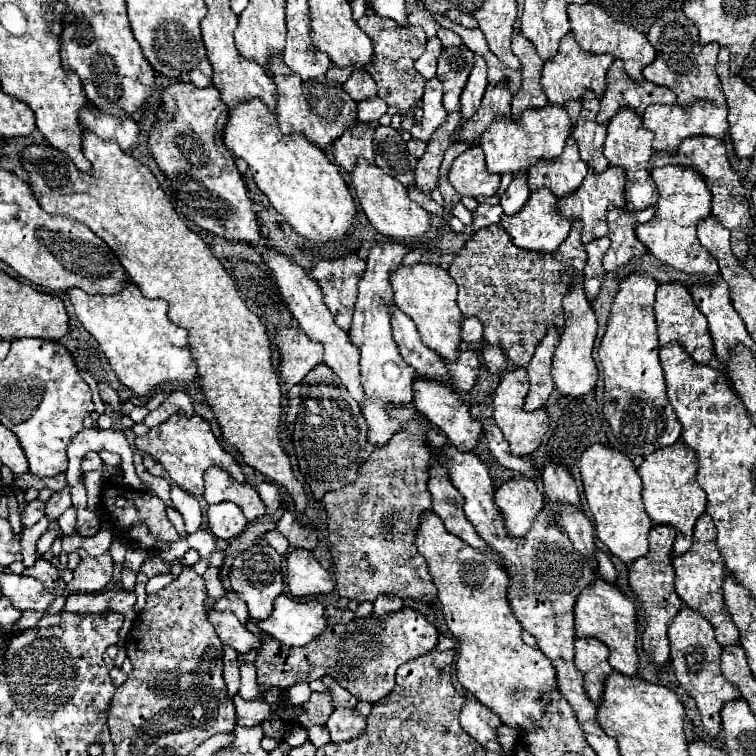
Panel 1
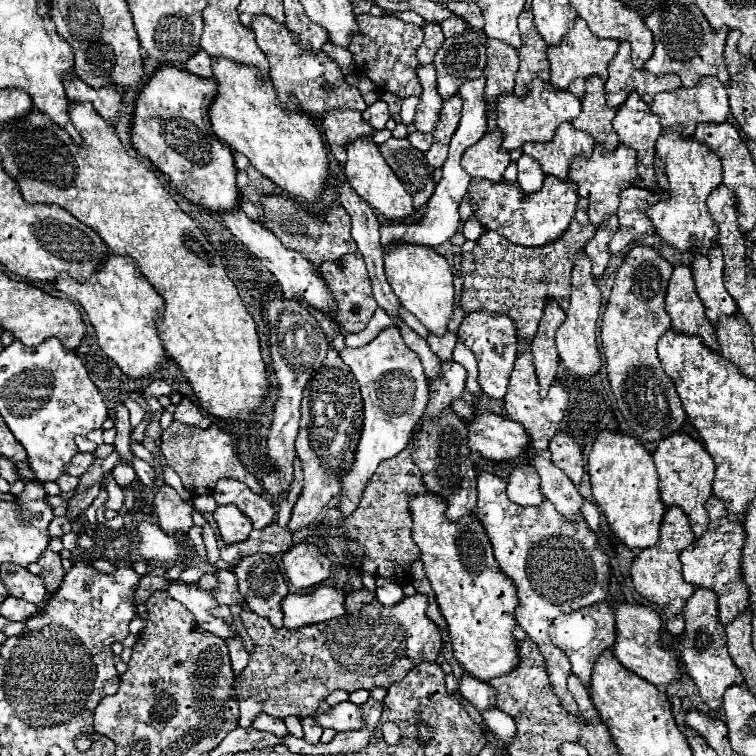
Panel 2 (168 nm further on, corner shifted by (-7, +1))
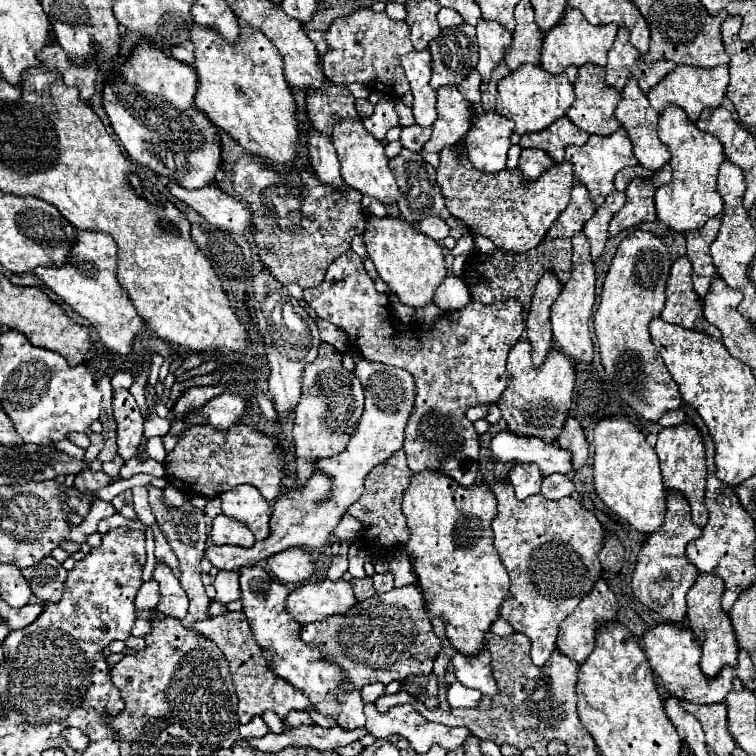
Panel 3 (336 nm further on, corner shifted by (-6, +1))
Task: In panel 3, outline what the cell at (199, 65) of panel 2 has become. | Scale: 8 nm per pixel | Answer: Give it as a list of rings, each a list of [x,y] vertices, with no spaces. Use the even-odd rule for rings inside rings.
[[[186,40],[186,42],[182,42],[182,44],[178,44],[178,46],[174,46],[172,48],[172,56],[176,58],[176,60],[182,60],[182,62],[186,62],[186,64],[192,64],[194,60],[194,44],[190,42],[190,40]]]

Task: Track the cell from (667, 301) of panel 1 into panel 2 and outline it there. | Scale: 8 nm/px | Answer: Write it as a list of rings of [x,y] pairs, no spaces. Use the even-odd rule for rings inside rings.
[[[677,266],[673,270],[665,296],[665,310],[671,316],[671,326],[675,332],[687,336],[701,336],[703,344],[709,350],[719,352],[717,332],[705,316],[705,306],[697,296],[691,268]]]

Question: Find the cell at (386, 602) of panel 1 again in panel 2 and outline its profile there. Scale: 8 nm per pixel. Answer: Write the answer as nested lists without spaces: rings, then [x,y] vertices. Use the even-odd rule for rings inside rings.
[[[377,578],[377,600],[383,606],[395,606],[405,598],[403,588],[393,582],[393,580],[385,580],[385,578]]]

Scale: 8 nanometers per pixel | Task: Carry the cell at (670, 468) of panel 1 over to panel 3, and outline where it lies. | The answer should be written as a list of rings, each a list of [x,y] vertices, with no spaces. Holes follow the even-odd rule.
[[[678,424],[672,428],[662,428],[656,442],[656,454],[660,458],[660,470],[664,478],[664,486],[670,490],[678,490],[686,496],[692,508],[692,520],[696,526],[704,528],[708,522],[708,510],[704,504],[704,488],[706,488],[706,460],[704,460],[704,440],[696,426]]]

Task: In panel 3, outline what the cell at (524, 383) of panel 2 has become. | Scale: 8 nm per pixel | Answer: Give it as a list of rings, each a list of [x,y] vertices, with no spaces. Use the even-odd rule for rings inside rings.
[[[518,340],[508,354],[508,384],[496,402],[502,418],[508,424],[508,430],[518,436],[536,436],[548,444],[552,444],[566,418],[572,404],[574,392],[574,368],[570,360],[556,348],[550,348],[546,362],[542,366],[532,366],[530,360],[532,346],[526,340]]]

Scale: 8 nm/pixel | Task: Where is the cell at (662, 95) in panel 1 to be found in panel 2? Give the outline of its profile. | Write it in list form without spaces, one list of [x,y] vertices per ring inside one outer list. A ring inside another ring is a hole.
[[[621,42],[619,52],[609,62],[609,80],[605,90],[607,90],[607,104],[611,108],[619,108],[633,90],[643,98],[643,102],[651,104],[655,94],[671,92],[677,88],[681,88],[681,80],[675,74],[653,76],[647,70],[635,70],[631,64],[631,46],[627,42]]]

